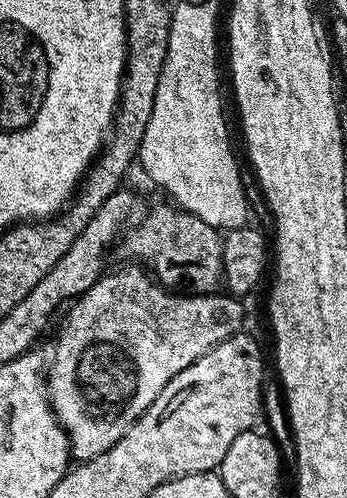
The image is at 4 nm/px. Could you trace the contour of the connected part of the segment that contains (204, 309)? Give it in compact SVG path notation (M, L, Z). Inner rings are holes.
M129 265L133 266L127 267L126 270L117 270L114 274L106 273L86 294L81 295L68 307L69 311L67 311L68 309L64 311L65 319L62 320L61 327L57 330L57 343L53 346L53 358L51 354L47 362L49 402L53 405L53 412L57 415L61 425L65 427L66 434L69 435L69 449L77 462L86 462L107 452L107 448L114 446L145 414L145 410L151 408L151 404L155 404L159 392L163 392L163 388L167 388L171 379L179 376L179 372L183 372L183 368L187 368L192 362L199 360L199 356L203 356L211 348L215 348L223 340L230 338L232 334L238 333L242 329L241 321L245 318L245 310L237 303L240 301L236 297L226 296L221 292L194 295L188 292L170 292L166 287L154 281L140 265Z

